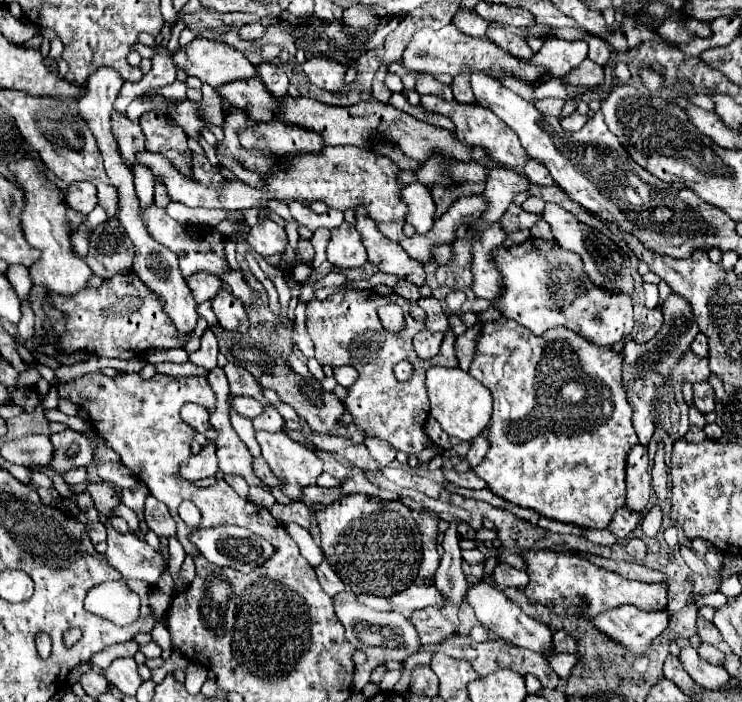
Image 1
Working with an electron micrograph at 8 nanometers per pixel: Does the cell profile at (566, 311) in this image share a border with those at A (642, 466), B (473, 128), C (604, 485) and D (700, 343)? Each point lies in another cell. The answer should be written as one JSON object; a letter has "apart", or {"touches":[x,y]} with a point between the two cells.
{"A":"apart","B":"apart","C":{"touches":[555,327]},"D":"apart"}

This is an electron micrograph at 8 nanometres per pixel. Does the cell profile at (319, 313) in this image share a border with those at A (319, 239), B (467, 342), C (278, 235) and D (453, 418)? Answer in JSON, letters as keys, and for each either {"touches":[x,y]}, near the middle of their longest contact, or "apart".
{"A":"apart","B":{"touches":[456,352]},"C":"apart","D":{"touches":[425,381]}}

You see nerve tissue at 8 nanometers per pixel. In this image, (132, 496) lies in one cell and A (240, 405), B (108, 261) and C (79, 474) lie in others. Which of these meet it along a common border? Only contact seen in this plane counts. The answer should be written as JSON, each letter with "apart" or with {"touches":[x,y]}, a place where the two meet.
{"A":"apart","B":"apart","C":"apart"}

